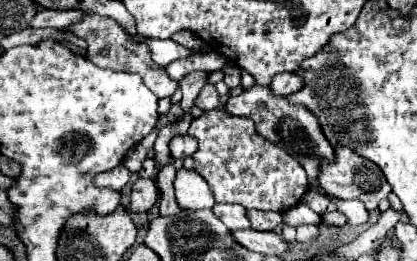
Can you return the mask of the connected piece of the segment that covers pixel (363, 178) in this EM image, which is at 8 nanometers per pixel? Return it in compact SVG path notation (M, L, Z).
M338 144L334 148L334 154L336 154L336 162L328 162L328 166L324 166L324 170L320 170L320 190L326 196L332 196L332 198L360 200L360 202L364 202L366 210L376 210L378 202L388 198L388 194L392 192L384 174L382 174L382 170L374 162L368 162L366 158L360 158L348 146Z

